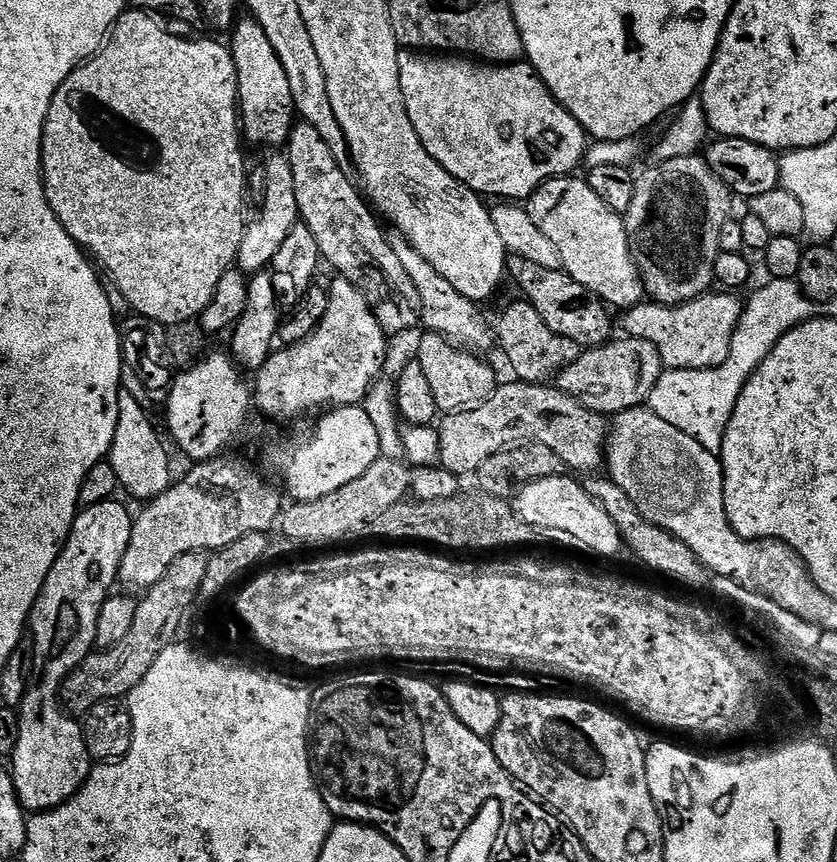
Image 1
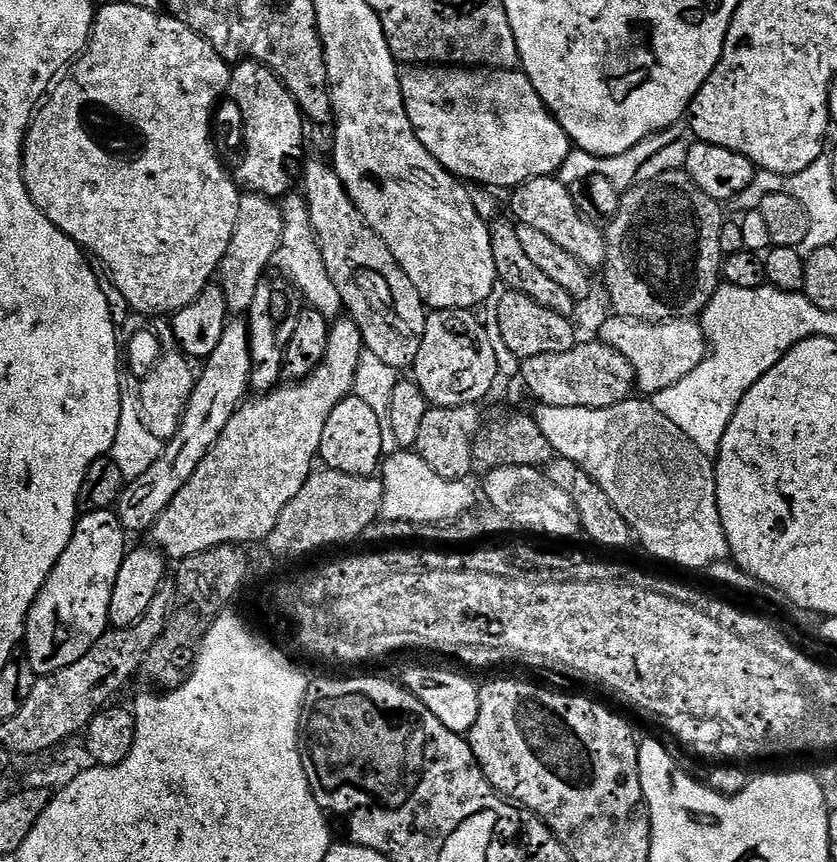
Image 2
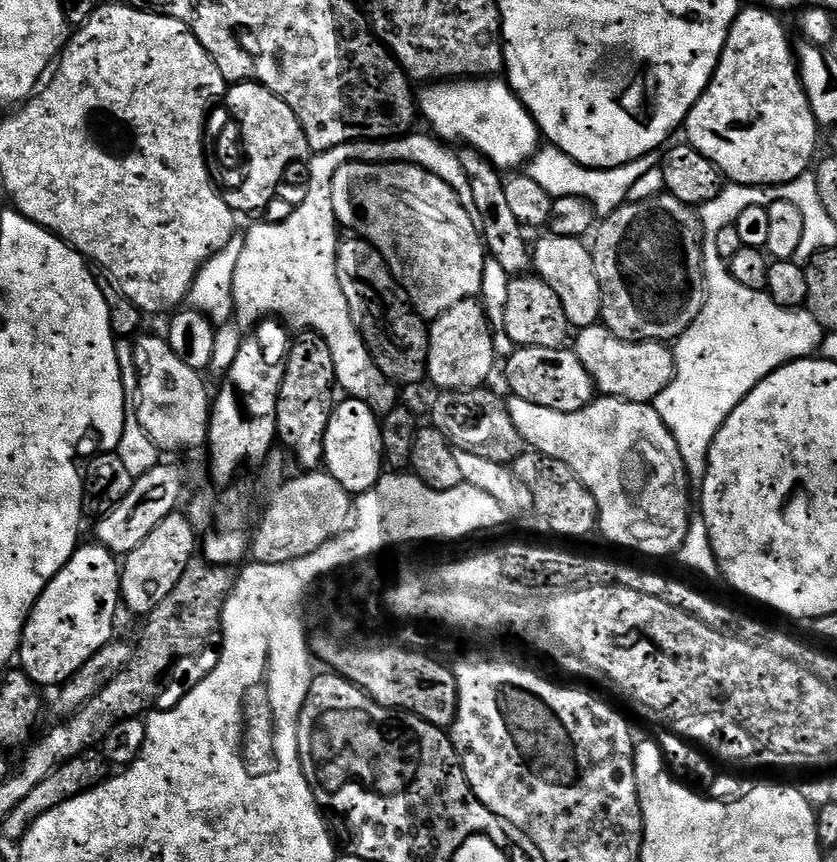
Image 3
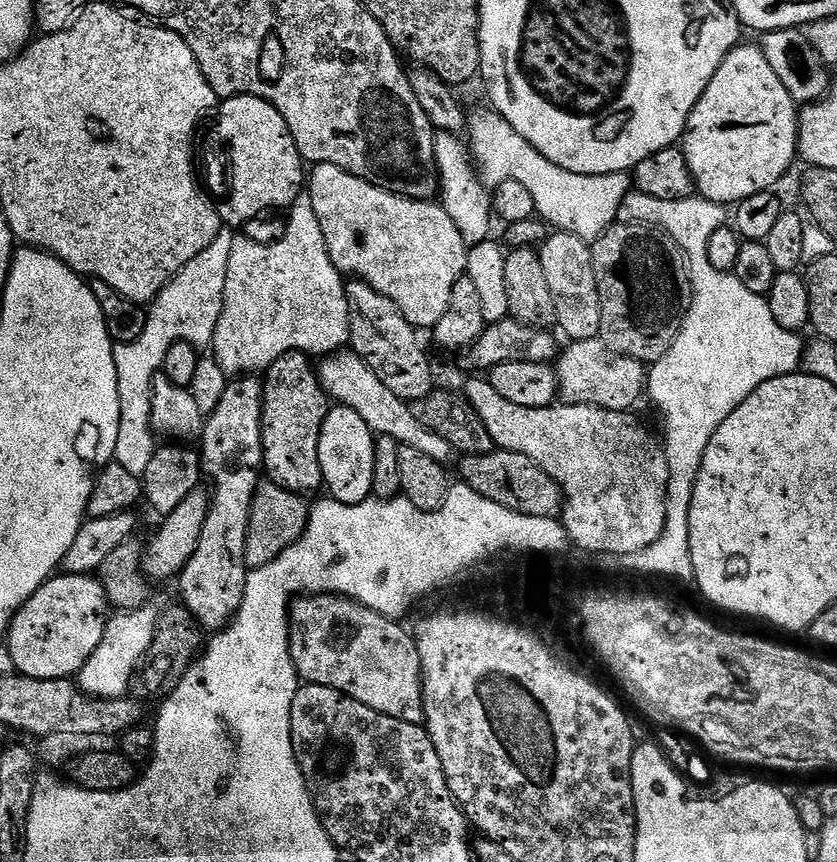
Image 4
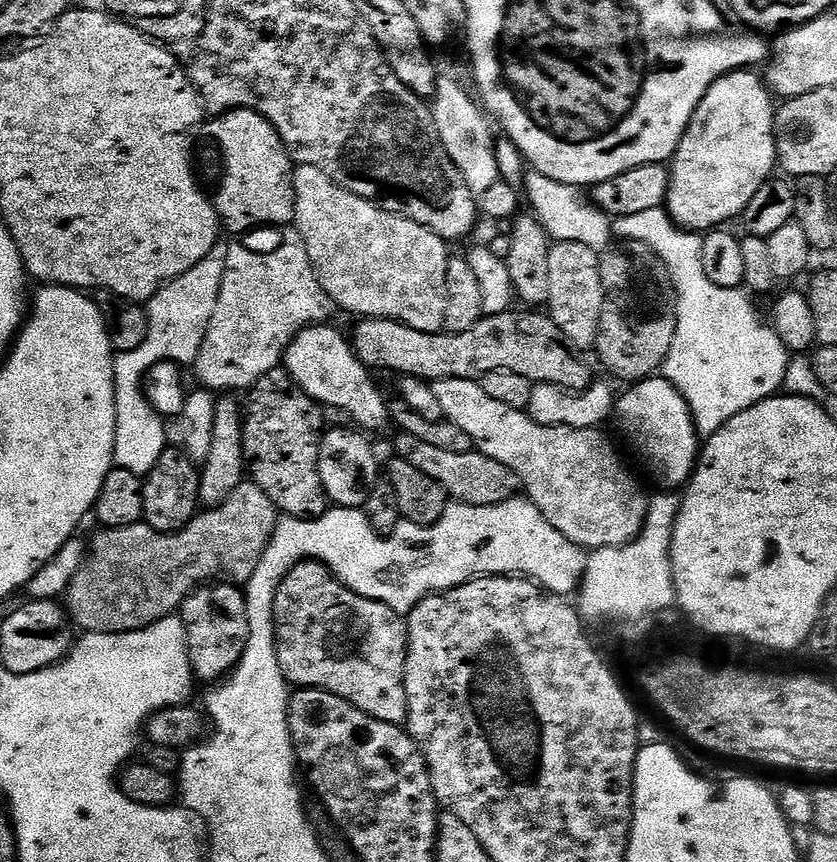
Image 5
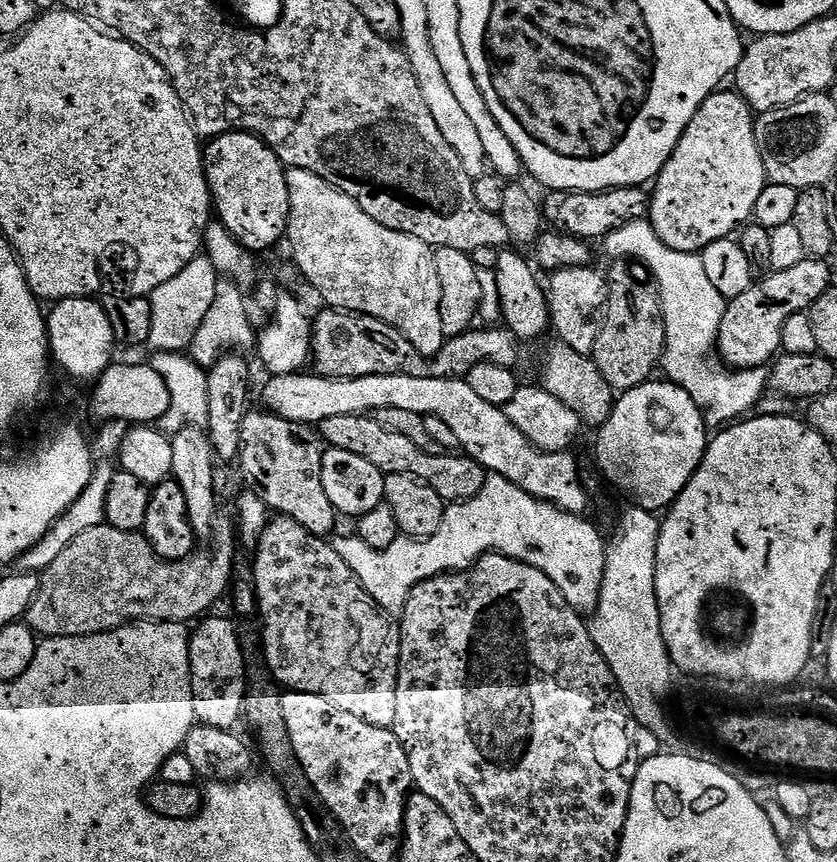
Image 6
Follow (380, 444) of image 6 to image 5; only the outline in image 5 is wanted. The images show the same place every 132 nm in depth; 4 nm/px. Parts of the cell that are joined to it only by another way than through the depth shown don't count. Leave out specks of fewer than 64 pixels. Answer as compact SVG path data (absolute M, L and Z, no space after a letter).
M400 434L397 437L399 459L410 462L410 466L418 466L418 470L422 470L424 474L430 474L430 478L442 485L453 501L470 506L494 506L517 499L521 491L518 474L514 474L510 466L502 466L502 462L486 458L486 454L475 450L466 454L453 454L451 450L438 450L438 446L429 446L427 442L413 436Z

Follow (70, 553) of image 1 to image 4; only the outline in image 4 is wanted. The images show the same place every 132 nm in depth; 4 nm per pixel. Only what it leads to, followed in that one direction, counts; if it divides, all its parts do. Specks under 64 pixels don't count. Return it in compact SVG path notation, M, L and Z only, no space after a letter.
M53 575L16 611L8 628L6 647L13 669L21 676L43 680L79 677L90 654L98 650L109 619L108 595L95 575Z

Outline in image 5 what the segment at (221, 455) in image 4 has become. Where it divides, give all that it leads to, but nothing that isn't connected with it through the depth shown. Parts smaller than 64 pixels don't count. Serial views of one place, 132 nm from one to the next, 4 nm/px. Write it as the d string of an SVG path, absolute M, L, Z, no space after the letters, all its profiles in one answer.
M209 582L184 599L178 615L186 626L188 661L192 663L195 679L223 681L246 650L250 634L247 595L231 582Z

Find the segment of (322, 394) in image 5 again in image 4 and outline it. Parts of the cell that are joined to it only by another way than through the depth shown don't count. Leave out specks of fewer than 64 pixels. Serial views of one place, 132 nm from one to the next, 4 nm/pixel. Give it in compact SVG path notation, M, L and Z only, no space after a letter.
M341 350L323 357L319 361L318 371L320 384L329 397L337 405L352 408L354 414L358 414L376 436L394 438L399 445L414 446L414 450L427 454L439 464L447 465L448 459L454 456L450 442L446 442L446 438L441 435L434 434L434 430L426 430L426 426L422 426L422 422L414 418L411 407L400 400L394 390L388 389L386 382L382 382L382 378L378 378L378 374L374 374L374 370L370 370L370 366L366 366L366 362L355 352Z

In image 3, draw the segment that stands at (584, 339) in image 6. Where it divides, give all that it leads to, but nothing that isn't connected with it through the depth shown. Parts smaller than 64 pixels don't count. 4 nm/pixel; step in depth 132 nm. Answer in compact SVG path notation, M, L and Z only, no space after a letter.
M544 234L531 249L535 275L545 280L554 294L558 294L558 302L562 302L562 310L566 310L568 323L576 330L588 328L600 320L598 274L594 274L591 247L584 243L583 239Z

